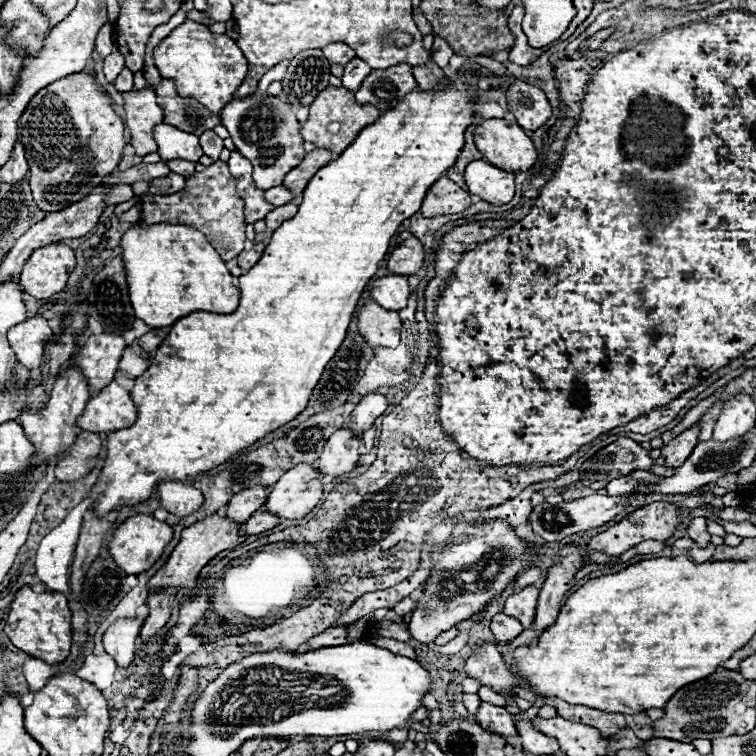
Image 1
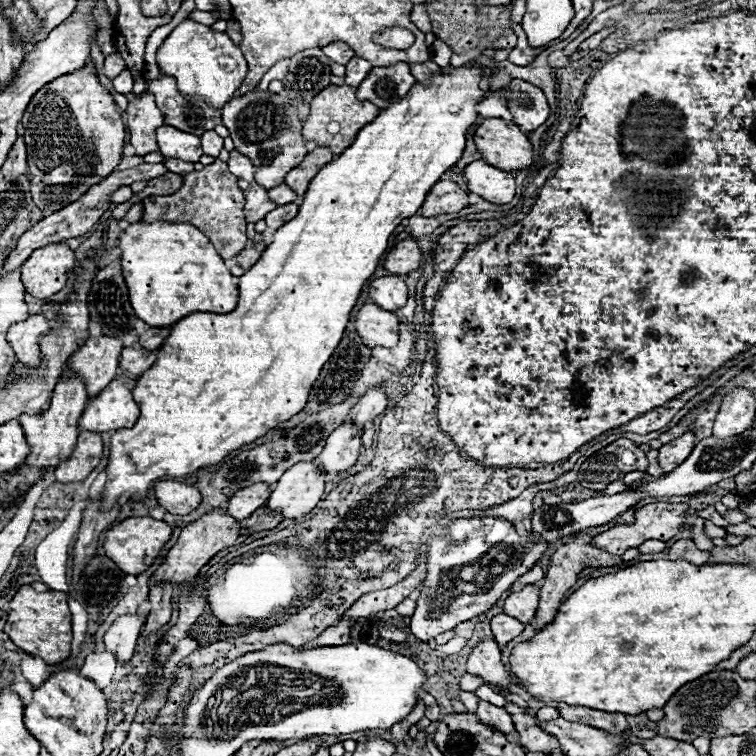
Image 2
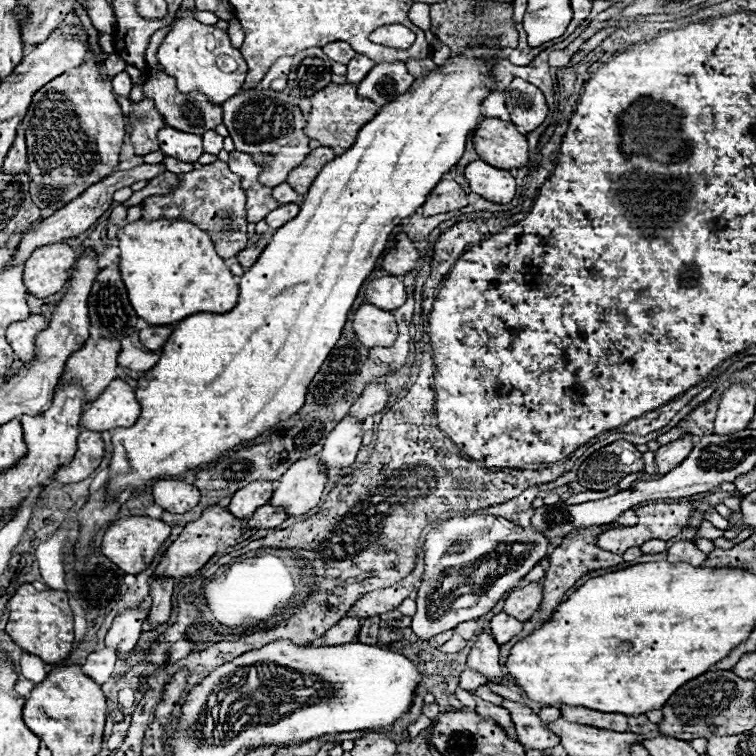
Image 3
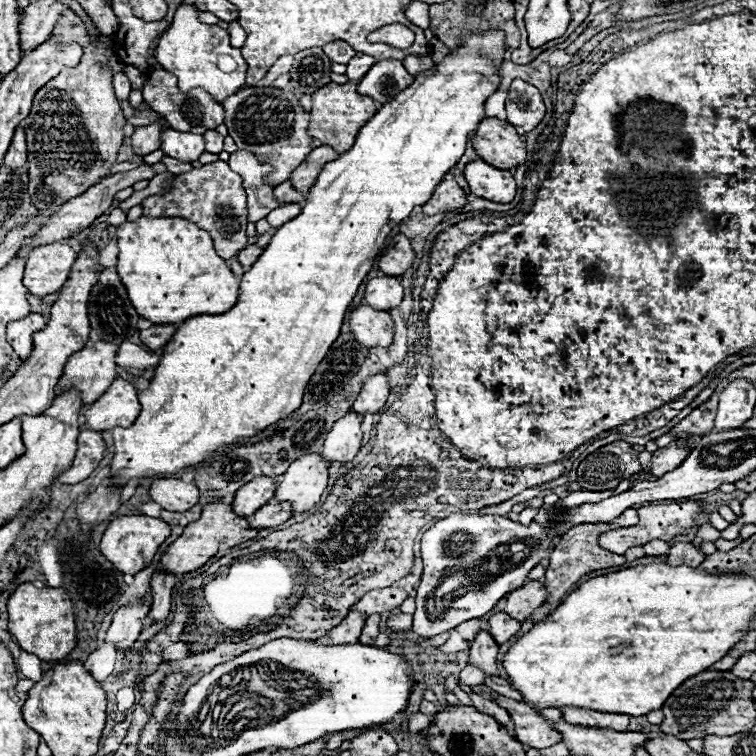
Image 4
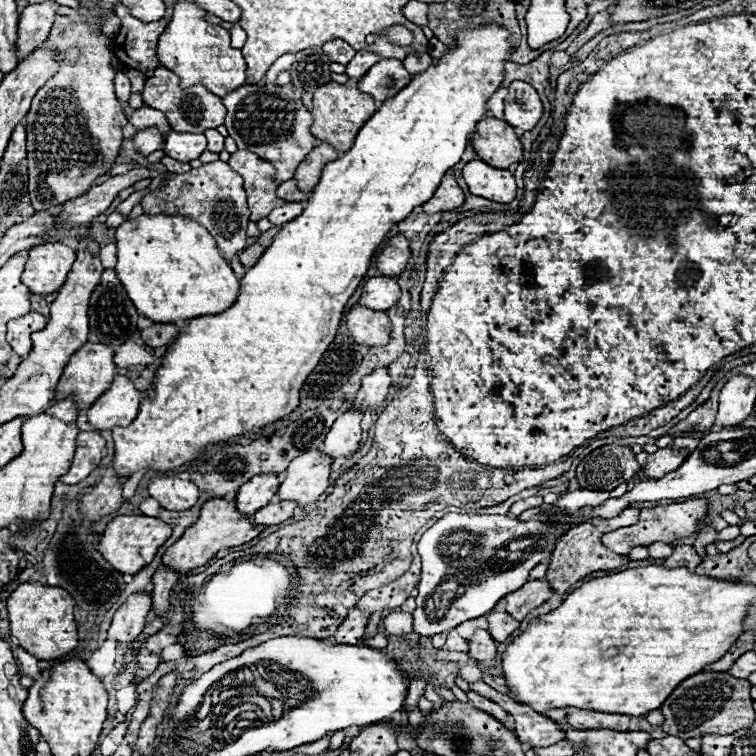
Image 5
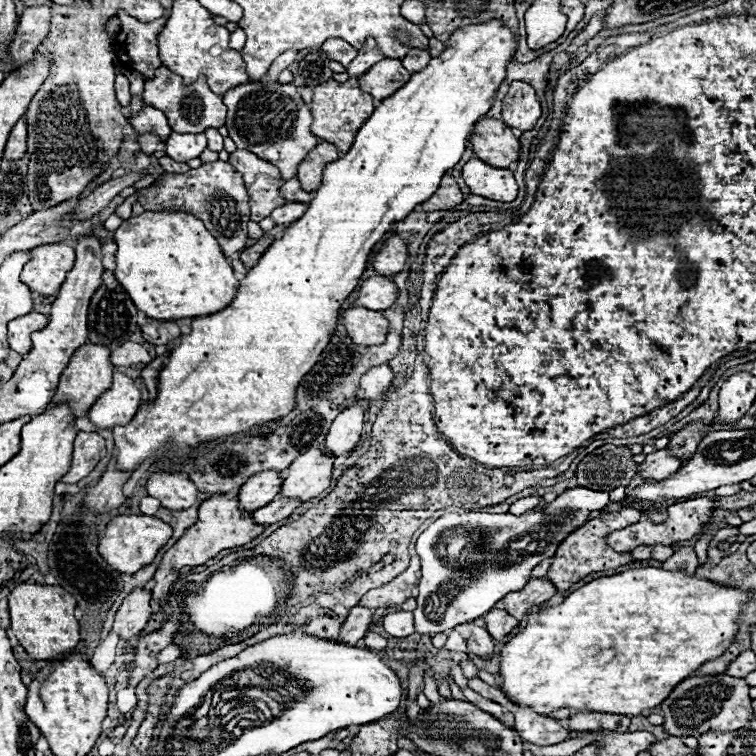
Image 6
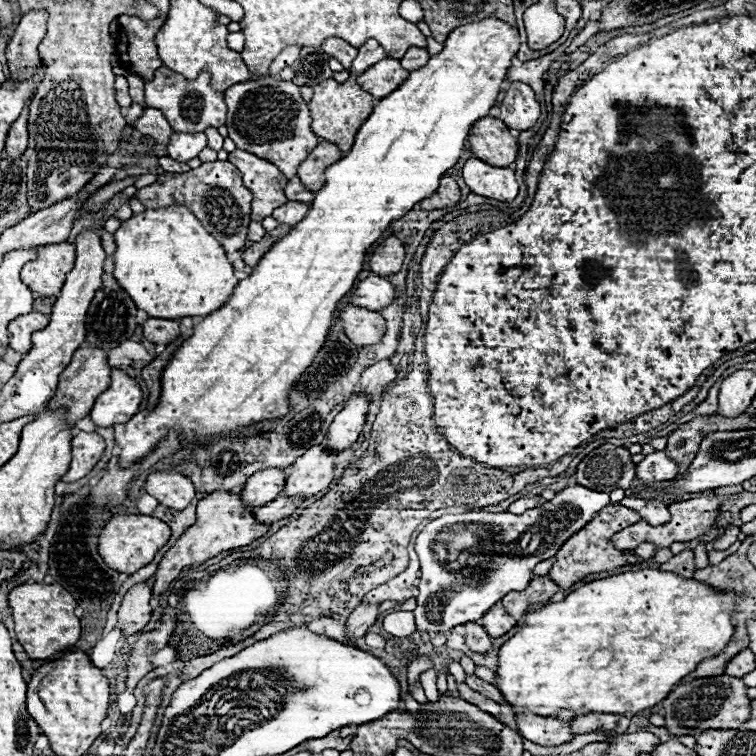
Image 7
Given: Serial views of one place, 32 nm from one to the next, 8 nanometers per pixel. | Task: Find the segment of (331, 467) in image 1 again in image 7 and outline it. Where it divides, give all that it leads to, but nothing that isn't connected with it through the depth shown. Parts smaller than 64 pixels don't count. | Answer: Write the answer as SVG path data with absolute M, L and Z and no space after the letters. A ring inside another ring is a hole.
M352 394L344 406L344 410L334 418L328 438L326 438L326 448L340 454L342 450L350 448L352 444L358 442L362 434L362 426L366 420L370 400L360 394Z

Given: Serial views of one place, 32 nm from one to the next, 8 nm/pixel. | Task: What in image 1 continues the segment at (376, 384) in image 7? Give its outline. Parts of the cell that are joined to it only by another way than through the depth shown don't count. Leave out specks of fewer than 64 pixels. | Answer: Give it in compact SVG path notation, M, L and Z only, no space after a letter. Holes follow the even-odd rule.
M368 394L354 408L354 412L350 414L350 422L346 426L352 428L352 432L356 432L356 438L360 438L366 430L370 430L374 426L374 420L378 416L382 416L386 406L388 406L388 402L382 394Z

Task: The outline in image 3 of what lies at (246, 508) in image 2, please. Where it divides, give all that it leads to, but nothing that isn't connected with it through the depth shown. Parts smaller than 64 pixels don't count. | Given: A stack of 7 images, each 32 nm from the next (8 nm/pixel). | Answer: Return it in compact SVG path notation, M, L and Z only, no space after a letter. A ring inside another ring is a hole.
M258 480L258 482L252 482L244 488L240 488L230 504L228 504L228 510L240 518L240 520L246 520L248 516L252 516L252 512L256 512L256 508L268 504L270 496L274 492L274 482L266 482L266 480Z

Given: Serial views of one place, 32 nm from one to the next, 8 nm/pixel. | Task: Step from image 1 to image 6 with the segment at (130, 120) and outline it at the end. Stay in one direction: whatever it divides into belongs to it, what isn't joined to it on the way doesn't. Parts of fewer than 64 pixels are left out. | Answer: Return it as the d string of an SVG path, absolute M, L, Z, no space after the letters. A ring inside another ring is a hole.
M144 132L144 134L138 134L138 146L140 146L140 150L144 152L144 154L152 154L152 152L156 152L156 150L162 150L162 142L160 142L160 138L156 136L156 134L152 134L152 132Z

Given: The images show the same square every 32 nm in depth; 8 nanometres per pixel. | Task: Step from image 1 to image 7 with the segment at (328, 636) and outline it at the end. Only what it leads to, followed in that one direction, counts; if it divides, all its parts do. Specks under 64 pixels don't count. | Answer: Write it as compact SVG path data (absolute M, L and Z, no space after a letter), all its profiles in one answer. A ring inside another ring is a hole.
M360 604L358 608L352 610L352 614L346 620L346 636L350 642L356 642L358 638L362 638L368 628L376 622L378 616L378 606L368 606L368 604Z

